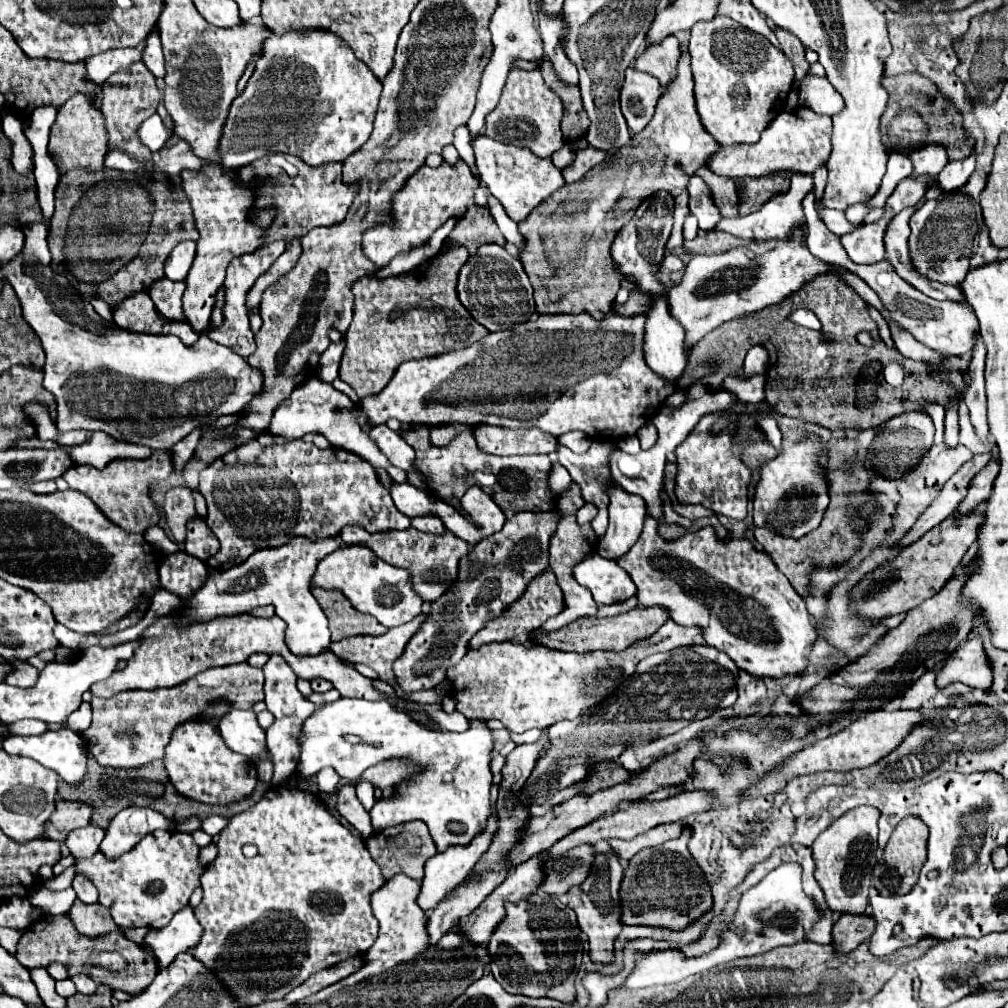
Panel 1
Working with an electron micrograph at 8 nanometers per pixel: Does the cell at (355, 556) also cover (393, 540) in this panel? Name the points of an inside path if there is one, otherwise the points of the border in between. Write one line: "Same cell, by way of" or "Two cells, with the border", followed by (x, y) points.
Two cells, with the border (367, 546), (386, 563), (394, 565), (394, 567), (407, 569), (410, 572), (414, 589), (417, 590), (418, 595), (422, 596), (426, 605)

